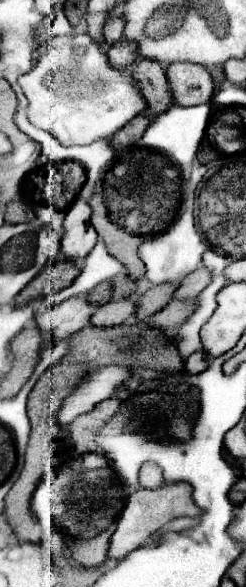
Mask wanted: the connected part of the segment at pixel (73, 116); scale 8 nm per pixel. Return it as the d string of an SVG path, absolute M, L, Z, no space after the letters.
M75 32L49 40L33 72L21 76L19 84L29 98L31 122L51 132L61 144L71 146L111 140L117 130L147 108L131 74L133 66L113 68L99 42L87 32Z

